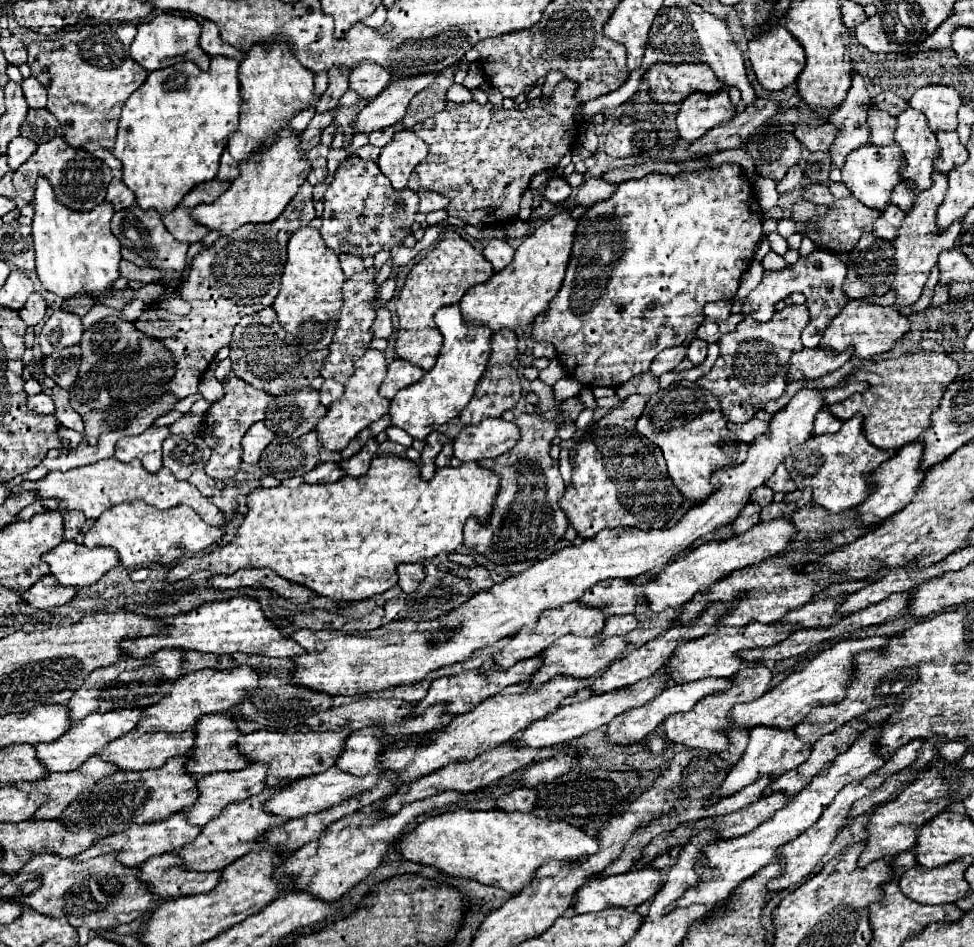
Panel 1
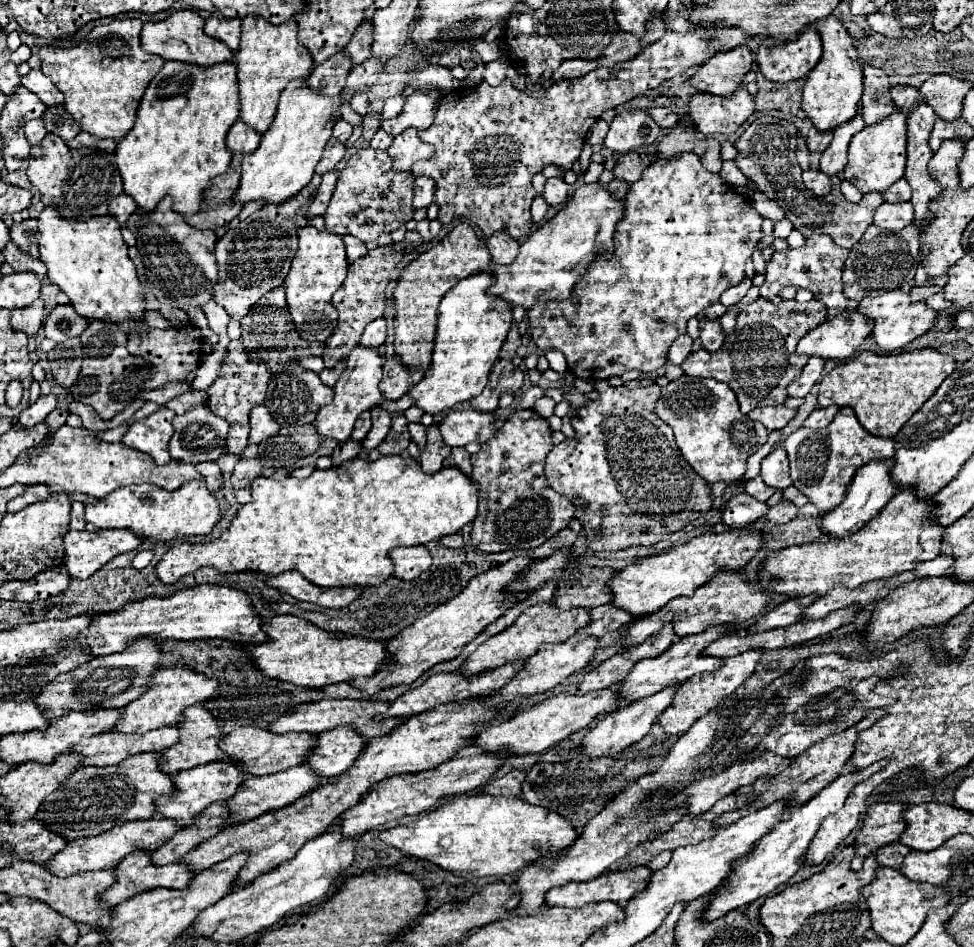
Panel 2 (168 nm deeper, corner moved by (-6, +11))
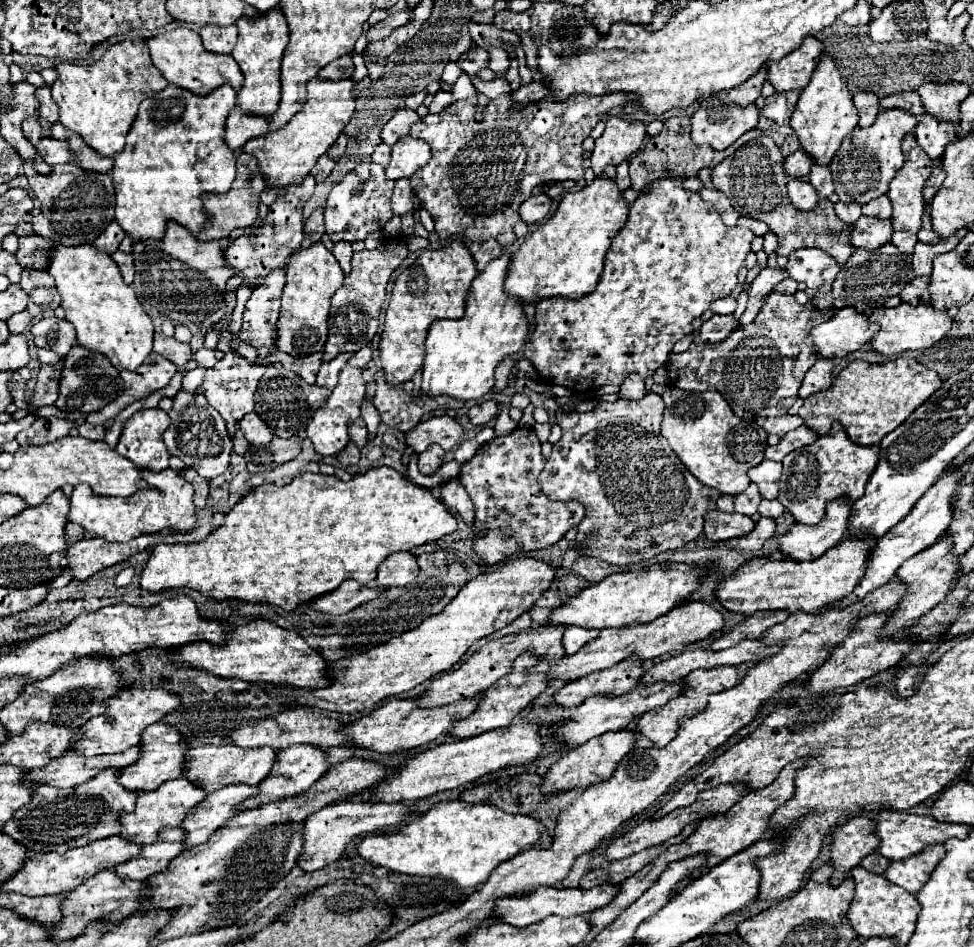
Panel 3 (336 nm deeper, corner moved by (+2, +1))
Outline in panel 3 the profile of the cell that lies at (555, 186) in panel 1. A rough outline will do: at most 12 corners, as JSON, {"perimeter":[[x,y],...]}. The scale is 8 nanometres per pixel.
{"perimeter":[[531,195],[519,205],[525,223],[539,223],[551,211],[551,199]]}

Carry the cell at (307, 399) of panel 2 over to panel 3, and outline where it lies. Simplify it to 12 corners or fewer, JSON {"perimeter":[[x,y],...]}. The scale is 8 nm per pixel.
{"perimeter":[[267,367],[255,411],[277,437],[295,437],[327,389]]}

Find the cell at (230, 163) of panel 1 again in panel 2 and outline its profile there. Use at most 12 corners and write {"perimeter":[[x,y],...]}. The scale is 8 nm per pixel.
{"perimeter":[[237,121],[227,133],[227,149],[237,155],[259,147],[259,133]]}

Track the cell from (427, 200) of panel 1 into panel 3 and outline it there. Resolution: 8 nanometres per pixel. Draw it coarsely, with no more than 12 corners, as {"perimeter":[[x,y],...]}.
{"perimeter":[[407,179],[395,181],[391,209],[395,215],[413,211]]}

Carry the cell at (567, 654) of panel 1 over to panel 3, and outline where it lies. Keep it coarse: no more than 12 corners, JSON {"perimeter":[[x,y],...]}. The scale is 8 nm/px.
{"perimeter":[[519,655],[513,671],[479,697],[449,735],[467,739],[509,725],[547,687],[527,673],[539,659]]}

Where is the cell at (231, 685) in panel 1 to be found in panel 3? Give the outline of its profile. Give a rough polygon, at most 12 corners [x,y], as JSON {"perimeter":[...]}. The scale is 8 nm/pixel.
{"perimeter":[[123,689],[81,725],[71,751],[121,753],[179,705],[165,689]]}

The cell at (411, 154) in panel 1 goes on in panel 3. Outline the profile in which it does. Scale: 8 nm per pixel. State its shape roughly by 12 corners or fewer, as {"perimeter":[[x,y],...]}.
{"perimeter":[[407,135],[393,145],[385,175],[411,177],[431,147]]}

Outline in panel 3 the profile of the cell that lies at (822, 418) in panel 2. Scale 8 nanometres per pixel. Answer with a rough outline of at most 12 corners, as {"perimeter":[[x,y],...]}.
{"perimeter":[[807,425],[787,433],[765,459],[781,461],[787,453],[815,443],[817,433]]}

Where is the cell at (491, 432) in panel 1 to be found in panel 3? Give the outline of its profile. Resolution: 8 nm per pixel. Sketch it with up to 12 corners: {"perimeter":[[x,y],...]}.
{"perimeter":[[433,415],[405,433],[405,443],[423,453],[431,443],[445,451],[459,445],[461,425]]}

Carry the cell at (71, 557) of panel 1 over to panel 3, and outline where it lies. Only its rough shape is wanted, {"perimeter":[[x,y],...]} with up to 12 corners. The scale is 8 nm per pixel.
{"perimeter":[[155,535],[129,543],[101,537],[67,549],[69,569],[85,581],[105,567],[151,549]]}

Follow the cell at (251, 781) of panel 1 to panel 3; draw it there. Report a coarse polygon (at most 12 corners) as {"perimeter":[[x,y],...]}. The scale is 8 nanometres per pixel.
{"perimeter":[[185,777],[139,793],[117,815],[125,841],[147,845],[179,827],[207,791]]}

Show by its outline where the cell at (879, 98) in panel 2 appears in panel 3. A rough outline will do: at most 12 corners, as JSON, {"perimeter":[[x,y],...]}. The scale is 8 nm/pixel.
{"perimeter":[[855,93],[859,127],[867,127],[879,113],[875,93]]}

